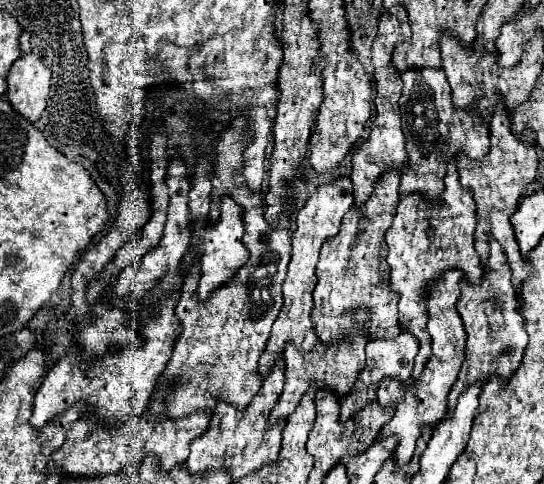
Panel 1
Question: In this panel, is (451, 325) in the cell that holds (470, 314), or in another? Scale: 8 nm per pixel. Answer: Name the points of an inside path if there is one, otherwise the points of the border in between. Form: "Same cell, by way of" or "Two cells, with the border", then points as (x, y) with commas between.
Two cells, with the border (457, 380), (463, 360), (465, 360), (466, 334), (463, 328), (463, 321), (455, 308), (455, 304), (460, 296), (459, 284), (464, 277)

